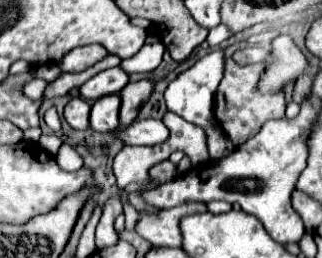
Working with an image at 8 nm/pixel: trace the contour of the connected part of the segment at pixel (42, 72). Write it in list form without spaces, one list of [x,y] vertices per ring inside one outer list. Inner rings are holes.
[[[51,63],[51,65],[41,65],[41,67],[37,67],[37,69],[31,69],[31,75],[33,75],[33,77],[45,79],[47,83],[55,81],[59,73],[61,73],[61,71],[59,71],[59,69],[57,69],[53,63]]]

